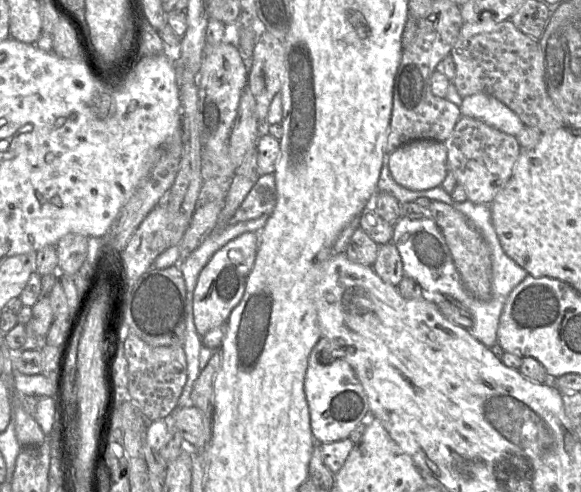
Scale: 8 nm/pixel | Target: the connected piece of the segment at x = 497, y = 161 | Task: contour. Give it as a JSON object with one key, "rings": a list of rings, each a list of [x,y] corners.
{"rings":[[[464,116],[459,119],[444,144],[448,153],[448,170],[453,172],[457,184],[465,188],[468,200],[475,204],[490,204],[493,198],[508,184],[521,152],[521,146],[515,136],[495,129],[479,119]]]}

